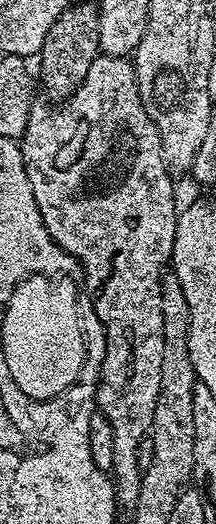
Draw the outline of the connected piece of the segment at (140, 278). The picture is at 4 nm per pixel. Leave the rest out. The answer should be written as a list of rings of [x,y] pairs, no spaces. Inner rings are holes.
[[[98,54],[97,60],[87,69],[85,80],[79,85],[79,89],[73,95],[64,100],[65,108],[62,111],[53,111],[46,119],[40,119],[37,113],[30,115],[29,124],[25,134],[20,136],[19,146],[21,156],[25,158],[25,168],[31,181],[31,187],[35,193],[37,208],[45,221],[45,228],[49,230],[53,239],[70,251],[80,262],[83,268],[83,283],[89,286],[89,291],[94,295],[93,311],[97,314],[99,322],[105,326],[105,351],[101,355],[101,370],[97,385],[96,406],[107,419],[111,421],[111,427],[115,433],[115,453],[113,454],[113,470],[115,486],[122,496],[136,497],[141,488],[142,468],[137,467],[137,450],[141,442],[146,442],[147,436],[153,429],[153,414],[155,413],[155,401],[159,397],[159,373],[163,365],[163,321],[156,314],[149,315],[146,319],[137,319],[137,287],[160,288],[161,276],[166,274],[167,264],[173,258],[173,242],[175,241],[175,229],[179,206],[173,200],[173,179],[170,168],[165,165],[165,154],[161,152],[161,138],[155,121],[147,113],[147,109],[141,100],[137,75],[133,72],[132,62],[120,55]]]

